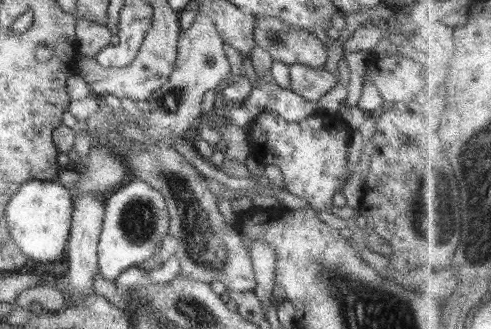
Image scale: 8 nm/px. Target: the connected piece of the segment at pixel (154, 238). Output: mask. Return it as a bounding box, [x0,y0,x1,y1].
[97,179,171,283]

